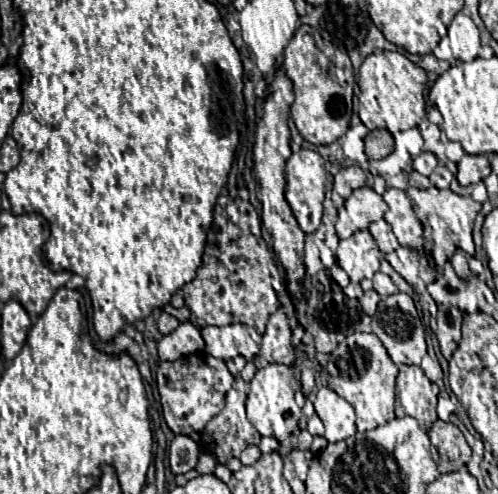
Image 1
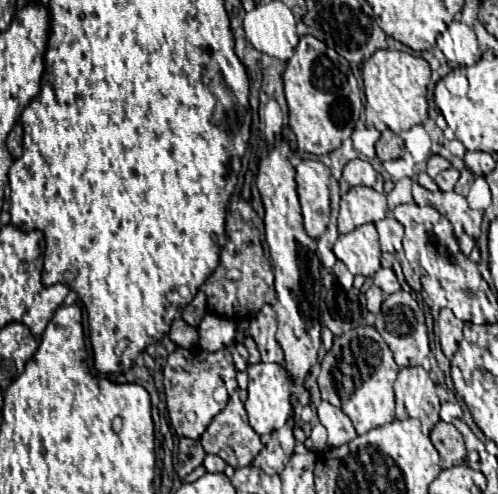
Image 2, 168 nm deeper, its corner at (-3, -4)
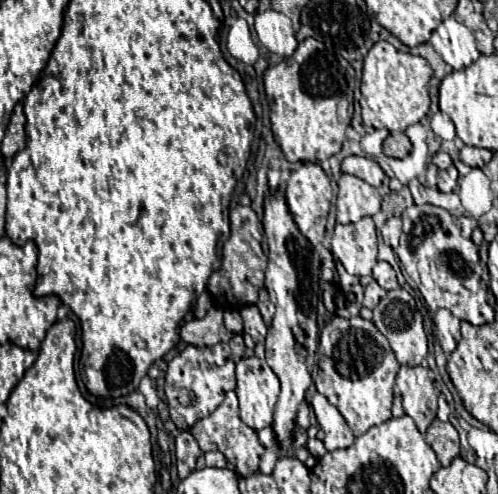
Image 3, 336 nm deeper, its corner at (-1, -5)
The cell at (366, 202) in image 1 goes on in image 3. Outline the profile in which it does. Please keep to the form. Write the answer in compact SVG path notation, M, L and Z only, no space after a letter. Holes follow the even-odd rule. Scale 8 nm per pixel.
M341 175L338 181L336 220L341 224L357 223L363 217L379 213L383 197L375 187L353 175Z

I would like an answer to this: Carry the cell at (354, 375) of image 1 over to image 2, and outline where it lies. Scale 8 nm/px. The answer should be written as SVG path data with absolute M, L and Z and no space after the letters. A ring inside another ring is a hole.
M359 326L343 332L333 340L333 348L321 360L321 374L317 378L321 398L341 408L353 422L357 434L395 420L395 394L393 384L399 374L399 366L391 358L391 350L373 326Z

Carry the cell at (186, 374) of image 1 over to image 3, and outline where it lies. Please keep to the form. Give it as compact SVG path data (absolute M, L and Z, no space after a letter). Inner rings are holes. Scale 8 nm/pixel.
M219 343L203 349L187 345L179 355L169 361L163 389L169 403L169 415L175 427L183 431L191 429L197 421L211 415L221 405L227 391L235 389L235 363L231 359L229 345Z

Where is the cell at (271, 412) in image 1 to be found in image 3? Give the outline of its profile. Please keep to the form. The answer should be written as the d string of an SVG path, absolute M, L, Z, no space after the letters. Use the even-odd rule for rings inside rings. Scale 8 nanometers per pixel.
M243 357L237 363L237 389L241 421L255 431L273 425L279 395L279 379L259 357Z

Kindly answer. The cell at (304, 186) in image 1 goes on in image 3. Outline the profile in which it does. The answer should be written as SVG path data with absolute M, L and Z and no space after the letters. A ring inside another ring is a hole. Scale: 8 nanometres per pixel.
M303 163L301 167L291 171L291 179L287 181L287 205L289 211L301 229L301 233L313 243L321 243L325 237L325 223L327 223L327 213L329 213L329 197L331 197L331 183L327 173L321 169L317 163Z

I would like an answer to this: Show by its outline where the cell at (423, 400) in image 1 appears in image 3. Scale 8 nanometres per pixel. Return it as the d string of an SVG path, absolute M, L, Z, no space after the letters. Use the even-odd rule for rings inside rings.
M403 365L396 376L393 397L395 391L401 395L403 411L413 417L417 429L425 433L425 429L437 417L437 393L427 369L423 369L421 365Z

